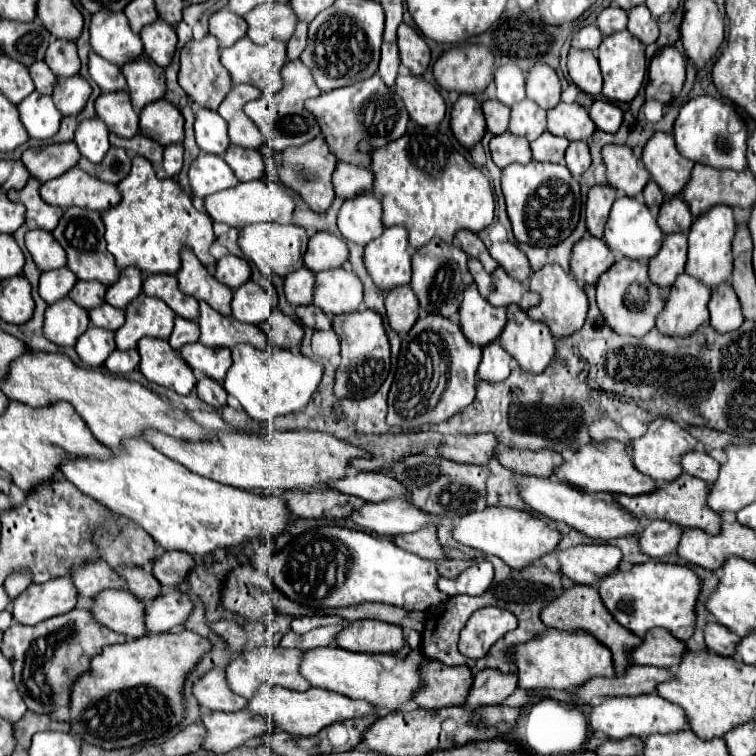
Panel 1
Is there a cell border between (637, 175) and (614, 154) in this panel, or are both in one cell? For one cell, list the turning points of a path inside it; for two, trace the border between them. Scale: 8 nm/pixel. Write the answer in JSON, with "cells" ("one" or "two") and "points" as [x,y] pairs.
{"cells":"one","points":[[624,167]]}

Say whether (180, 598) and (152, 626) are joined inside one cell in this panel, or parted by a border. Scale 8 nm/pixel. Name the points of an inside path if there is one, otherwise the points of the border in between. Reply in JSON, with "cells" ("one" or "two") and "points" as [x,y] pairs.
{"cells":"one","points":[[179,614]]}

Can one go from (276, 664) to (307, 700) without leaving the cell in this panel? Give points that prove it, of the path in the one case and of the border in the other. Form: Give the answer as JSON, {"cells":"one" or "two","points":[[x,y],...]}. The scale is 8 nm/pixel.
{"cells":"two","points":[[248,700],[254,696],[254,693],[262,685],[280,686],[285,687],[286,689],[291,689],[292,691],[299,692],[307,691],[311,686]]}

